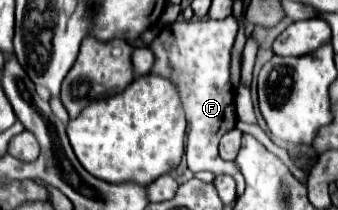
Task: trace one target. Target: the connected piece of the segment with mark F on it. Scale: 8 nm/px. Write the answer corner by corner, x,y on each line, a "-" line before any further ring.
234,16
226,20
178,20
168,24
148,46
154,54
152,74
170,78
170,82
180,90
180,100
184,102
184,114
188,122
186,130
186,158
192,172
210,170
214,174
232,174
238,184
238,194
244,192
244,176
236,170
236,162
226,162
218,156
220,138
236,128
236,90
230,82
230,62
232,48
238,32
238,22

